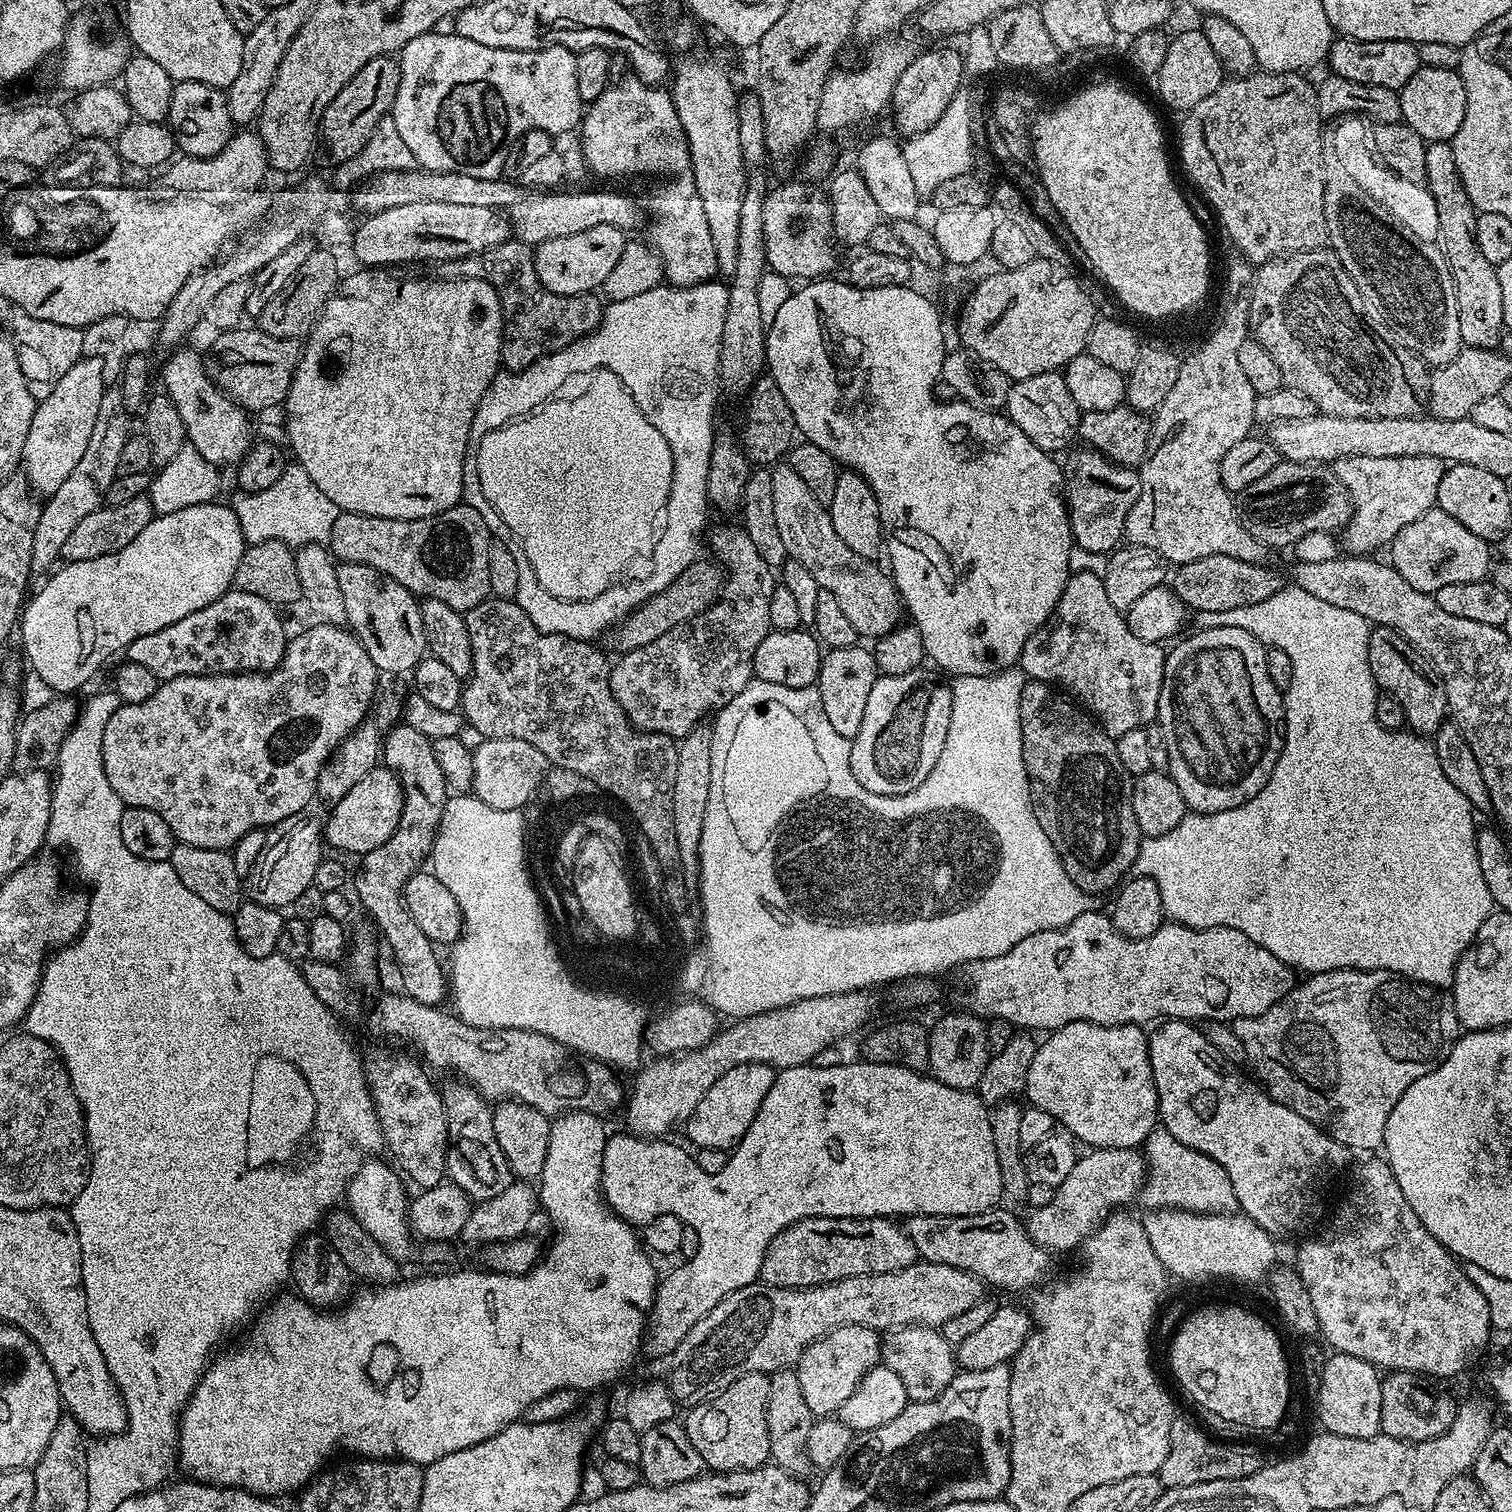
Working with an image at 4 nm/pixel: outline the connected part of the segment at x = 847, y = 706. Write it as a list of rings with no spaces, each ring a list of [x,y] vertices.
[[[863,646],[834,648],[823,653],[818,681],[822,710],[826,710],[830,726],[834,726],[842,738],[852,741],[858,730],[862,730],[862,714],[866,714],[866,702],[877,675],[875,655]]]

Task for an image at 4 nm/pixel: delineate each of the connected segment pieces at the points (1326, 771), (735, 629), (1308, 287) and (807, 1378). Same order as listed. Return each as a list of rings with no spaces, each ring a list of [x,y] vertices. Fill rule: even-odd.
[[[1283,586],[1265,601],[1254,605],[1239,606],[1237,609],[1222,610],[1220,613],[1197,612],[1195,627],[1221,628],[1234,626],[1254,634],[1265,646],[1278,650],[1286,650],[1293,663],[1293,681],[1283,693],[1284,698],[1284,748],[1280,752],[1278,762],[1262,790],[1250,798],[1250,802],[1242,802],[1242,806],[1234,806],[1221,812],[1201,812],[1186,814],[1174,830],[1161,836],[1150,836],[1141,839],[1140,853],[1134,865],[1141,876],[1154,878],[1158,882],[1158,894],[1162,894],[1162,906],[1165,917],[1169,921],[1184,924],[1187,928],[1217,928],[1226,926],[1234,930],[1242,930],[1250,942],[1258,942],[1274,958],[1282,958],[1293,970],[1304,974],[1313,972],[1329,972],[1343,968],[1358,970],[1386,970],[1414,980],[1417,984],[1429,984],[1431,988],[1447,989],[1454,978],[1454,970],[1462,958],[1462,954],[1472,945],[1482,922],[1494,911],[1490,898],[1490,890],[1486,890],[1486,882],[1482,878],[1482,866],[1478,866],[1478,831],[1477,813],[1472,803],[1461,794],[1446,778],[1442,770],[1442,762],[1438,762],[1436,745],[1411,730],[1386,730],[1378,726],[1376,717],[1376,697],[1378,689],[1374,682],[1374,674],[1370,674],[1368,661],[1368,634],[1370,625],[1354,610],[1342,610],[1339,606],[1330,606],[1330,602],[1322,602],[1314,598],[1314,594],[1306,594],[1306,590],[1295,586]]]
[[[720,524],[707,537],[706,544],[712,547],[711,555],[718,561],[721,569],[726,573],[724,587],[720,593],[720,599],[715,604],[711,604],[701,616],[696,616],[692,620],[688,620],[684,624],[674,626],[674,630],[668,632],[668,636],[664,636],[664,640],[650,642],[641,648],[635,648],[633,652],[623,653],[619,657],[620,661],[613,663],[610,668],[608,677],[608,685],[612,688],[614,698],[618,702],[618,706],[622,706],[622,710],[628,716],[628,721],[631,722],[641,732],[657,732],[663,736],[679,738],[690,734],[690,730],[694,730],[696,725],[705,719],[704,715],[715,714],[724,708],[734,698],[738,698],[738,694],[742,694],[742,690],[746,690],[746,686],[753,680],[752,663],[754,662],[754,650],[758,650],[758,646],[762,642],[762,638],[766,638],[768,632],[773,631],[770,626],[770,594],[774,594],[774,590],[778,586],[777,577],[774,575],[774,569],[765,562],[762,554],[758,554],[758,549],[754,546],[754,542],[750,542],[750,534],[746,534],[746,530],[739,524]]]
[[[1327,247],[1311,248],[1305,252],[1289,252],[1286,256],[1275,256],[1272,260],[1267,260],[1266,263],[1259,265],[1254,272],[1247,305],[1251,335],[1262,346],[1266,346],[1266,350],[1270,350],[1270,358],[1274,358],[1274,362],[1278,362],[1278,370],[1282,370],[1284,384],[1298,390],[1298,394],[1306,394],[1306,398],[1310,398],[1310,402],[1314,402],[1317,413],[1338,418],[1402,418],[1417,415],[1421,411],[1422,400],[1416,397],[1416,388],[1408,381],[1408,372],[1404,369],[1403,362],[1400,361],[1399,354],[1401,355],[1401,353],[1391,343],[1383,344],[1374,333],[1368,330],[1369,317],[1365,313],[1364,303],[1358,294],[1358,286],[1354,286],[1350,274],[1346,274],[1346,270],[1335,252]]]
[[[847,1324],[826,1333],[808,1346],[800,1361],[794,1365],[794,1370],[813,1416],[828,1418],[839,1413],[842,1402],[854,1394],[864,1375],[881,1363],[881,1339],[881,1333],[875,1328]]]

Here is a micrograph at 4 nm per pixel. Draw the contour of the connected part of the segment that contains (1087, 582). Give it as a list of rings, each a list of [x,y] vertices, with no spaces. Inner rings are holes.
[[[1073,571],[1047,622],[1034,630],[1034,634],[1030,634],[1018,666],[1029,681],[1051,684],[1071,694],[1095,717],[1104,733],[1115,738],[1155,721],[1158,714],[1158,694],[1162,694],[1165,655],[1165,649],[1160,644],[1142,642],[1142,638],[1130,634],[1125,613],[1118,611],[1110,602],[1103,575],[1099,571]]]

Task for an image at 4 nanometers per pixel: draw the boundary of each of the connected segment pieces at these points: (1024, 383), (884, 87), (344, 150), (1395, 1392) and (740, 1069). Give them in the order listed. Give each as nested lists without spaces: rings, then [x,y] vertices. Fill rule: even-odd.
[[[1059,371],[1034,374],[1030,378],[1015,381],[1008,389],[1006,415],[1009,420],[1034,442],[1043,452],[1049,454],[1063,453],[1069,447],[1072,436],[1077,435],[1082,415],[1080,408],[1070,398],[1063,375]],[[1065,447],[1065,448],[1064,448]],[[1064,448],[1064,449],[1063,449]]]
[[[880,40],[868,48],[868,57],[861,68],[852,68],[849,72],[833,71],[824,84],[822,98],[818,106],[817,129],[824,132],[844,132],[847,128],[856,128],[864,124],[875,112],[889,107],[892,102],[892,91],[902,78],[902,70],[906,70],[912,61],[913,49],[903,48],[900,44],[891,44],[888,40]]]
[[[379,56],[366,62],[366,66],[362,66],[362,70],[358,70],[358,74],[354,74],[354,78],[350,78],[350,82],[342,86],[342,90],[338,90],[330,106],[326,106],[326,110],[320,115],[318,129],[319,143],[322,148],[324,144],[324,152],[333,160],[333,165],[338,166],[354,158],[354,154],[358,154],[358,150],[366,146],[370,134],[374,134],[374,126],[378,126],[383,116],[391,113],[399,81],[399,63],[392,56]]]
[[[1389,1371],[1380,1381],[1382,1386],[1382,1422],[1380,1431],[1390,1438],[1399,1440],[1409,1440],[1412,1444],[1417,1444],[1430,1438],[1438,1438],[1438,1434],[1446,1434],[1450,1430],[1450,1422],[1454,1422],[1456,1417],[1457,1401],[1452,1401],[1444,1392],[1439,1392],[1436,1388],[1431,1388],[1429,1381],[1425,1377],[1414,1372],[1394,1372]]]
[[[743,1064],[734,1066],[734,1070],[726,1070],[706,1094],[702,1094],[702,1102],[694,1106],[694,1114],[686,1121],[688,1136],[696,1148],[722,1148],[731,1150],[740,1143],[740,1139],[750,1130],[750,1122],[758,1114],[762,1100],[770,1094],[770,1086],[774,1082],[777,1069],[771,1064]]]

